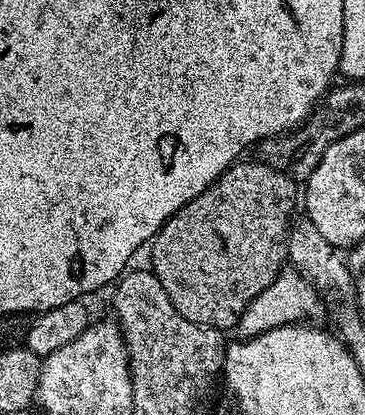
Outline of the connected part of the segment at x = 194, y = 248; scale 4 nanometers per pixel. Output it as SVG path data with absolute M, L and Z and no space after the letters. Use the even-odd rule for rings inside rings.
M261 161L246 162L233 163L211 187L204 189L204 193L200 193L200 197L188 201L188 205L184 205L159 229L148 247L148 251L150 250L149 270L154 272L154 275L160 281L160 285L164 285L164 293L168 293L168 301L172 301L172 305L176 305L176 313L180 313L180 317L192 321L197 327L214 327L223 333L229 332L229 327L230 330L237 328L240 317L246 312L252 300L260 293L264 293L264 289L268 289L268 285L272 285L272 281L277 279L287 266L288 233L290 232L291 222L296 215L294 202L297 201L298 203L300 199L299 184L283 171Z

